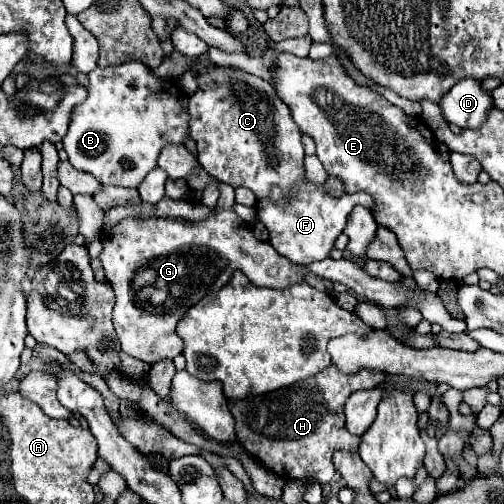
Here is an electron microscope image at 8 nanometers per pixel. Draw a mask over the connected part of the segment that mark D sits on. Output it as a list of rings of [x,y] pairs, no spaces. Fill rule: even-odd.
[[[473,77],[461,79],[443,99],[441,111],[449,123],[461,129],[477,129],[485,125],[489,111],[495,107],[491,91],[487,91],[481,81]]]

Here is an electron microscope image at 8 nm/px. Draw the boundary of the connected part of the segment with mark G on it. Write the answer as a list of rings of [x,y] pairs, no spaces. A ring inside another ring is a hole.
[[[213,209],[205,221],[197,221],[191,225],[187,225],[184,218],[129,217],[115,223],[109,231],[103,231],[101,243],[103,243],[103,251],[99,255],[99,261],[117,297],[113,309],[113,325],[121,343],[121,351],[149,365],[161,359],[173,359],[181,353],[183,341],[175,333],[177,321],[185,315],[185,311],[191,305],[201,301],[207,293],[221,289],[235,271],[243,271],[251,283],[271,289],[285,289],[293,283],[305,281],[303,267],[283,259],[269,243],[257,241],[249,225],[243,219],[239,219],[233,209],[223,209],[223,211]]]

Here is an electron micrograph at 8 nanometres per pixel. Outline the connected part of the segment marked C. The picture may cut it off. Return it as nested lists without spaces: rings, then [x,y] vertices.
[[[209,65],[207,71],[203,71],[203,73],[199,75],[199,89],[189,97],[189,115],[191,115],[191,119],[189,119],[189,135],[191,135],[191,137],[195,139],[195,143],[197,143],[197,161],[201,163],[201,167],[203,167],[211,177],[215,177],[215,179],[221,181],[221,183],[229,183],[229,185],[233,185],[233,187],[243,185],[243,187],[251,189],[251,191],[257,195],[257,199],[267,197],[273,185],[279,185],[285,193],[289,193],[289,191],[295,189],[295,183],[299,181],[299,177],[301,177],[303,171],[305,171],[305,169],[303,169],[303,157],[305,157],[305,155],[303,155],[303,143],[301,143],[301,129],[297,127],[297,123],[293,123],[293,117],[291,117],[289,107],[285,107],[285,103],[281,103],[279,95],[275,93],[275,87],[273,87],[271,83],[263,81],[263,79],[257,77],[257,75],[249,75],[247,71],[243,71],[243,69],[239,69],[239,67],[215,67],[215,65]]]

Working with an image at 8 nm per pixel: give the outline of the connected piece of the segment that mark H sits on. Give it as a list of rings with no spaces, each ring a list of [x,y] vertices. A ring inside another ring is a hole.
[[[333,365],[327,367],[325,371],[307,377],[295,385],[265,393],[265,395],[255,395],[255,397],[247,397],[247,399],[233,399],[229,401],[229,409],[231,415],[235,419],[235,431],[237,431],[237,439],[243,445],[243,449],[257,461],[261,461],[267,469],[271,469],[273,473],[285,477],[289,475],[291,479],[301,479],[301,477],[309,477],[315,479],[319,483],[329,483],[335,477],[335,467],[333,467],[333,453],[335,451],[353,451],[357,453],[359,447],[359,437],[349,435],[349,431],[345,429],[345,401],[349,399],[351,393],[359,391],[359,389],[373,389],[379,387],[385,381],[385,373],[381,371],[359,371],[357,375],[341,375]]]

